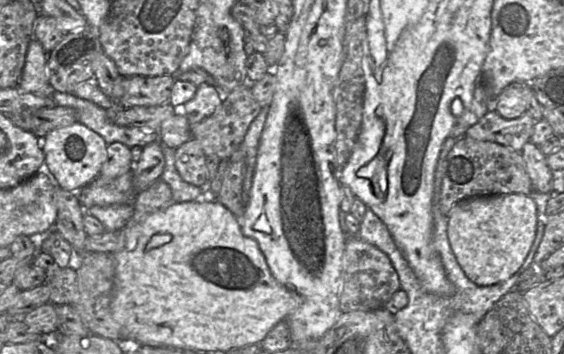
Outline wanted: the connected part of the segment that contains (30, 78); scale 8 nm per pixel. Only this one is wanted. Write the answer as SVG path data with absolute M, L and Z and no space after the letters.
M32 38L28 45L22 75L16 87L23 92L52 97L55 90L49 82L47 62L48 53L39 41Z

